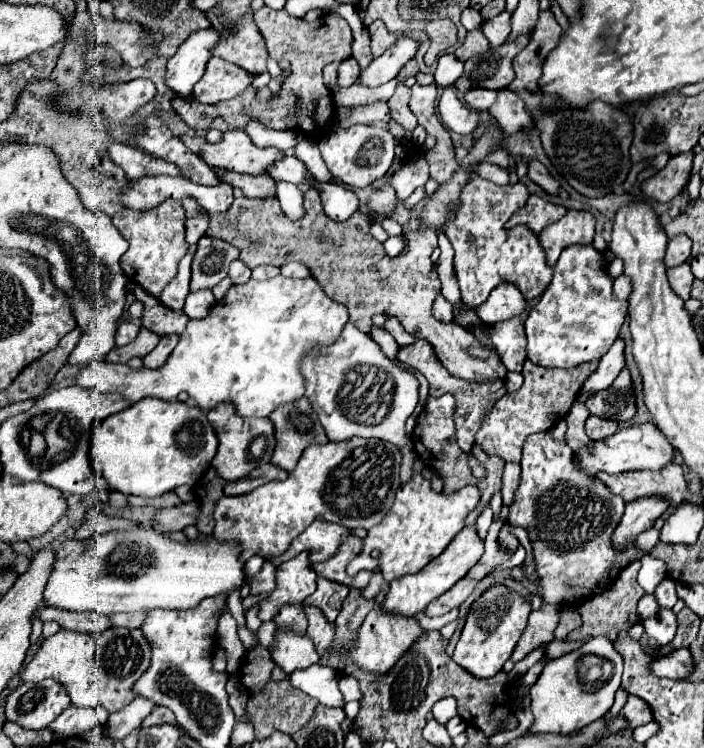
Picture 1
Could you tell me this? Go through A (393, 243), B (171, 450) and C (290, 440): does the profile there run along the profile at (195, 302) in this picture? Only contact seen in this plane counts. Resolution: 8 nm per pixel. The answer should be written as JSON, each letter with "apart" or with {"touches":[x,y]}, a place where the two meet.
{"A":"apart","B":"apart","C":"apart"}

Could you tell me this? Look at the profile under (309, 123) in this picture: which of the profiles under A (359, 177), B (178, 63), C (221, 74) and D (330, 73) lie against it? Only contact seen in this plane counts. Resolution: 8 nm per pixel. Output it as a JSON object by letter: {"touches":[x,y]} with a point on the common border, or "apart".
{"A":{"touches":[326,133]},"B":{"touches":[182,94]},"C":{"touches":[221,101]},"D":{"touches":[323,77]}}

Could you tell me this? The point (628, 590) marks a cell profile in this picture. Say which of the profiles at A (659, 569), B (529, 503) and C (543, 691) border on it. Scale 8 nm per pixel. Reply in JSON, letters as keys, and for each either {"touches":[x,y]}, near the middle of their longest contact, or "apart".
{"A":{"touches":[637,580]},"B":{"touches":[610,584]},"C":{"touches":[603,636]}}

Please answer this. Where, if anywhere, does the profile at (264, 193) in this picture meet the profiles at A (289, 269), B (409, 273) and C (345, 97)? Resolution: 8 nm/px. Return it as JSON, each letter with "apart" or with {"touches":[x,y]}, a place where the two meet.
{"A":"apart","B":{"touches":[251,197]},"C":"apart"}

